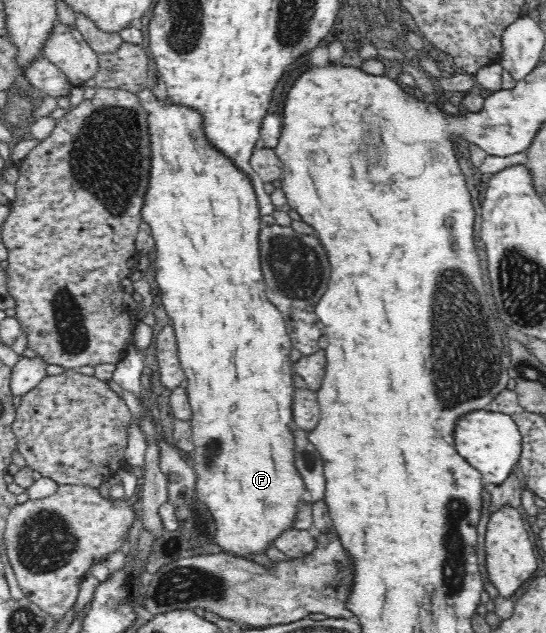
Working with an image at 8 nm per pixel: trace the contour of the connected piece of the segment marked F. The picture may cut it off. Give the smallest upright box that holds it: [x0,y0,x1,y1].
[136,87,307,558]

